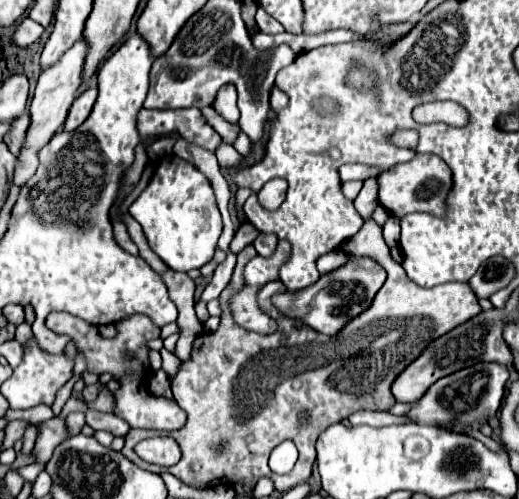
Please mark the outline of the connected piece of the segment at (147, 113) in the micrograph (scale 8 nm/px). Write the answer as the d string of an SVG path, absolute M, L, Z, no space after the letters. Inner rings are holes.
M143 108L137 118L137 132L143 140L177 132L187 142L193 142L209 152L215 152L217 146L221 144L221 136L205 122L205 118L197 108L181 108L181 110Z

